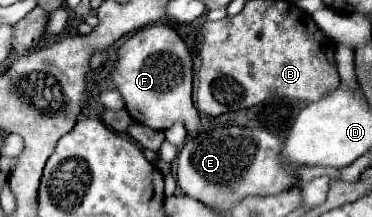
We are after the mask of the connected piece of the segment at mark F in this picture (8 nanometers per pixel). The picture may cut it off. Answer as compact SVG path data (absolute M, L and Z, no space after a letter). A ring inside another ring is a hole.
M154 24L154 26L146 26L138 32L134 32L122 44L120 58L116 60L116 66L112 68L112 82L124 96L126 110L132 116L132 120L136 120L152 130L168 130L176 122L182 122L186 132L194 134L200 124L200 116L192 104L192 66L194 66L194 62L192 62L188 44L178 36L178 32L166 24Z

